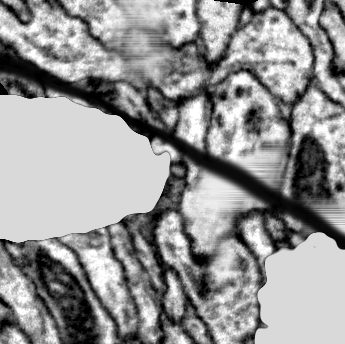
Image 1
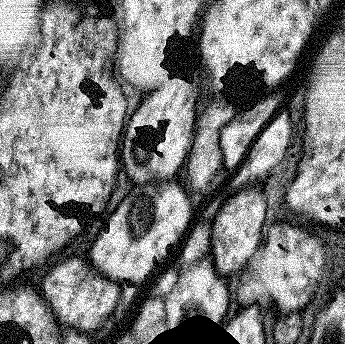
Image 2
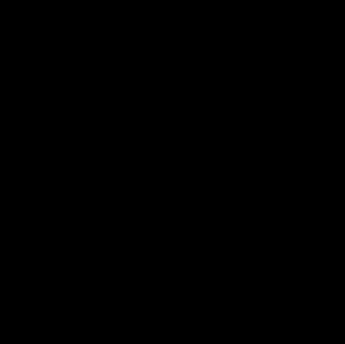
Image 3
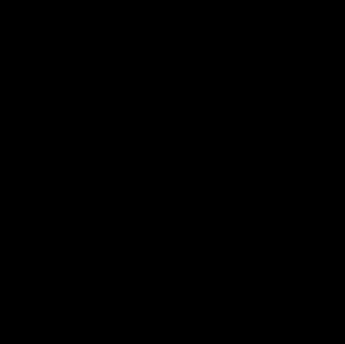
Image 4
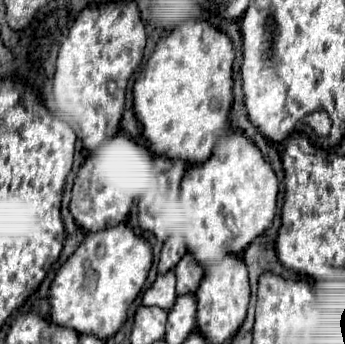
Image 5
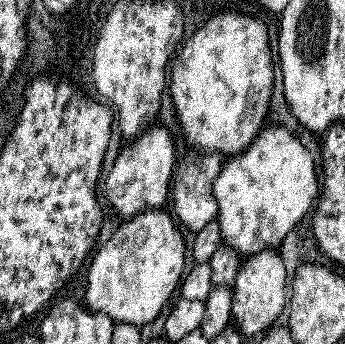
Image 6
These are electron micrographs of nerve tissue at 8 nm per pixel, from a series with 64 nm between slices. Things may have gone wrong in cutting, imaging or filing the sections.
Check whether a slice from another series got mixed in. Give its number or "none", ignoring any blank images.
1

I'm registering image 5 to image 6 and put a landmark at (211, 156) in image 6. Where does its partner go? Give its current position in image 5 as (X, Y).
(173, 171)

